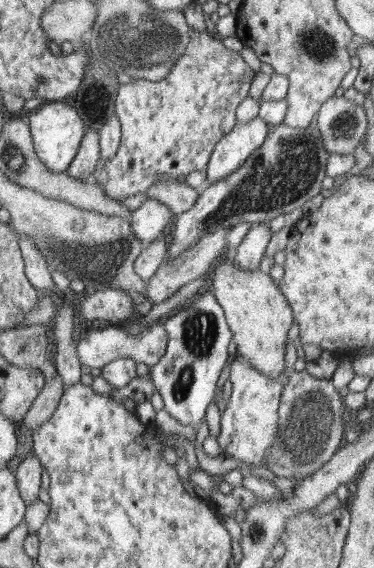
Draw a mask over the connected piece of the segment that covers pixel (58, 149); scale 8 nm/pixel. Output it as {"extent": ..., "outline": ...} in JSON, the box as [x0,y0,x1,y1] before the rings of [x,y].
{"extent":[27,100,88,173],"outline":[[[58,100],[58,103],[40,105],[29,115],[27,124],[30,126],[34,149],[40,161],[54,173],[66,172],[70,167],[74,156],[77,154],[83,135],[88,126],[86,119],[82,119],[82,113],[78,113],[68,103]]]}

